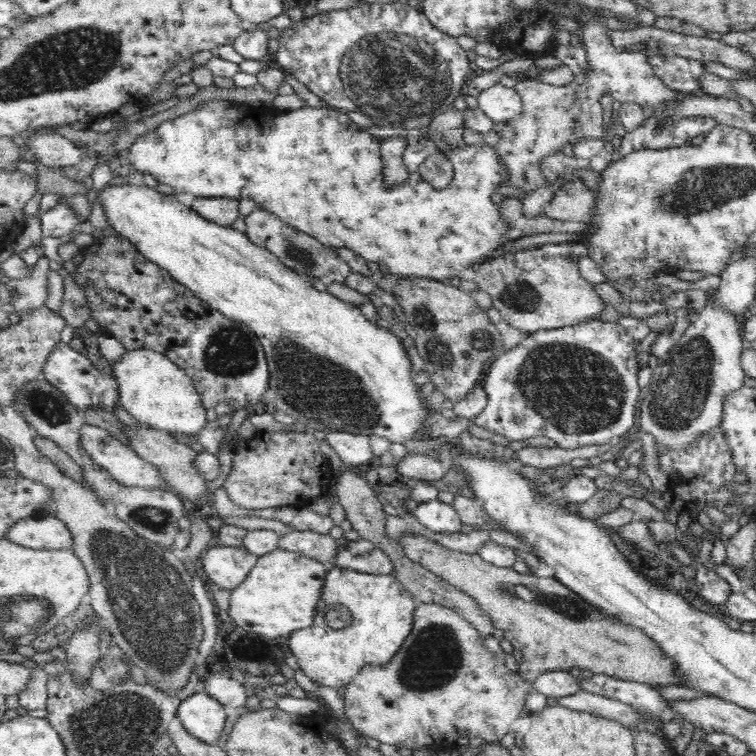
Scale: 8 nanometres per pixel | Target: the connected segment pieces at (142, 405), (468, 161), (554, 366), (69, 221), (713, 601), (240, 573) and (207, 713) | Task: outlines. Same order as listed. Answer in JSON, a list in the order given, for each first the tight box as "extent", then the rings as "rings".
[{"extent":[112,348,206,436],"rings":[[[148,348],[126,351],[112,366],[119,386],[119,402],[138,422],[167,432],[197,436],[206,418],[206,407],[192,379],[166,355]]]},{"extent":[125,100,509,281],"rings":[[[212,100],[212,102],[204,104],[204,106],[200,106],[198,110],[192,110],[192,112],[188,112],[183,116],[162,122],[156,131],[152,131],[144,138],[140,138],[125,154],[138,171],[142,173],[150,172],[158,183],[168,184],[168,186],[176,189],[178,193],[192,192],[197,198],[214,196],[234,198],[238,199],[238,201],[251,200],[256,205],[274,213],[275,216],[278,216],[278,219],[283,220],[286,224],[304,234],[313,236],[327,247],[349,248],[362,256],[363,259],[377,262],[379,270],[385,275],[398,274],[403,278],[422,277],[436,279],[437,281],[441,278],[446,278],[446,276],[458,276],[464,268],[481,265],[496,248],[500,248],[504,242],[508,242],[509,238],[506,232],[508,232],[509,225],[500,217],[498,210],[496,210],[497,205],[492,202],[494,188],[504,180],[506,169],[502,169],[500,159],[496,157],[496,151],[493,150],[492,145],[482,146],[478,144],[468,146],[465,143],[452,152],[446,152],[446,157],[450,160],[450,166],[454,169],[454,176],[450,178],[446,188],[438,189],[434,188],[434,185],[430,184],[428,180],[424,180],[419,168],[430,155],[444,155],[445,152],[441,151],[437,144],[434,144],[430,139],[427,142],[417,141],[414,143],[410,141],[403,154],[403,162],[410,171],[410,180],[393,189],[386,189],[382,181],[382,156],[380,155],[382,141],[354,124],[350,116],[345,114],[344,111],[334,109],[333,107],[310,108],[310,106],[305,105],[299,110],[282,112],[266,107],[251,108],[244,101]]]},{"extent":[475,318,638,448],"rings":[[[599,318],[590,319],[574,326],[553,328],[552,330],[537,330],[514,346],[510,351],[502,353],[490,367],[483,389],[486,391],[488,402],[486,408],[475,418],[475,424],[494,430],[496,434],[506,436],[510,440],[524,440],[535,436],[548,436],[556,442],[560,448],[582,448],[588,445],[611,443],[614,437],[625,435],[634,426],[634,412],[636,412],[636,400],[638,400],[638,376],[637,354],[634,352],[637,343],[624,327],[618,322],[601,321]]]},{"extent":[41,197,80,237],"rings":[[[61,197],[58,204],[42,215],[41,222],[41,234],[44,237],[65,236],[70,234],[76,225],[80,223],[79,216],[75,213],[75,210],[69,206],[68,198]]]},{"extent":[697,562,734,605],"rings":[[[700,562],[697,563],[697,569],[698,596],[709,605],[725,604],[728,596],[734,593],[730,583],[725,580],[721,572],[708,570]]]},{"extent":[200,544,259,592],"rings":[[[218,544],[205,550],[200,572],[206,580],[214,581],[222,589],[232,592],[256,565],[259,557],[246,550],[245,546],[232,547]]]},{"extent":[175,692,229,746],"rings":[[[200,692],[200,694],[193,694],[179,704],[175,722],[181,722],[192,736],[199,738],[202,742],[218,746],[218,740],[222,736],[222,730],[224,730],[224,723],[228,713],[229,709],[218,702],[218,700],[207,693],[202,694]]]}]

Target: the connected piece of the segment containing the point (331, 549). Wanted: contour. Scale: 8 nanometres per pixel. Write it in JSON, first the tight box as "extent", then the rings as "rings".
{"extent":[280,531,340,570],"rings":[[[298,531],[281,536],[280,549],[306,556],[320,562],[327,570],[336,564],[336,556],[340,545],[330,534],[320,534],[312,531]]]}

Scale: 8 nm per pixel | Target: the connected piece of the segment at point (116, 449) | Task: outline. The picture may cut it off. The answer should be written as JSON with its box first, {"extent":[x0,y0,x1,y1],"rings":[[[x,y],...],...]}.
{"extent":[78,422,168,489],"rings":[[[86,422],[82,428],[79,428],[78,432],[81,445],[94,459],[94,462],[104,470],[107,470],[120,484],[124,486],[168,489],[166,483],[160,479],[160,471],[154,465],[140,458],[132,447],[124,445],[118,439],[112,437],[108,431]]]}

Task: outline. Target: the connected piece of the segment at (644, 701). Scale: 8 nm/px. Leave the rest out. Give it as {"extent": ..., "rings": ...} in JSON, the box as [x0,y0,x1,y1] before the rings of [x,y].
{"extent":[581,674,676,722],"rings":[[[593,674],[587,680],[581,679],[581,689],[619,700],[639,711],[655,714],[662,722],[672,721],[676,716],[672,707],[666,703],[666,699],[650,685],[643,683],[622,680],[606,674]]]}

